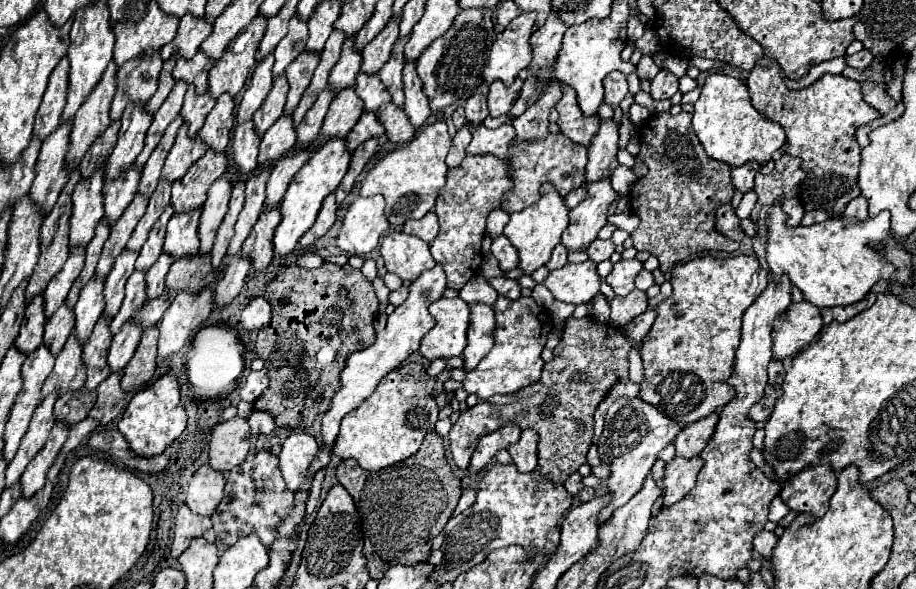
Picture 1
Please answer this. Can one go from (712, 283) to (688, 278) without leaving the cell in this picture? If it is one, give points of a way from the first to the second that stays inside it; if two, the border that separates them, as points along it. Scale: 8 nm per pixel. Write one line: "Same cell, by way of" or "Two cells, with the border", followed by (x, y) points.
Same cell, by way of (700, 283)

